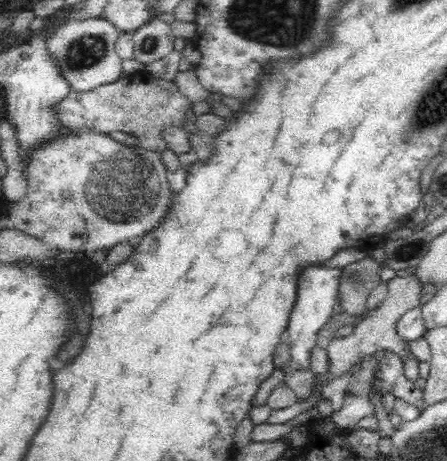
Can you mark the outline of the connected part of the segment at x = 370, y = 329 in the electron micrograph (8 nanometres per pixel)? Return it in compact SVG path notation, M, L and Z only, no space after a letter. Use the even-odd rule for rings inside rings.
M413 275L406 277L395 276L387 281L387 287L388 294L385 301L381 302L381 305L379 305L373 313L369 311L363 317L363 323L361 323L359 327L355 327L353 335L349 335L349 337L345 338L333 339L325 348L324 351L327 352L328 369L323 374L318 374L320 381L315 382L307 398L313 400L309 409L317 412L318 420L321 420L323 417L329 417L334 412L331 403L321 396L322 386L331 380L341 378L362 359L369 357L368 355L374 356L375 353L383 350L397 354L399 360L404 365L408 361L409 351L407 351L407 345L404 345L397 336L396 324L407 311L420 306L419 299L421 296L421 288L419 288L417 278L413 278ZM369 313L371 313L371 315L369 315ZM367 315L369 315L369 317L367 317Z

